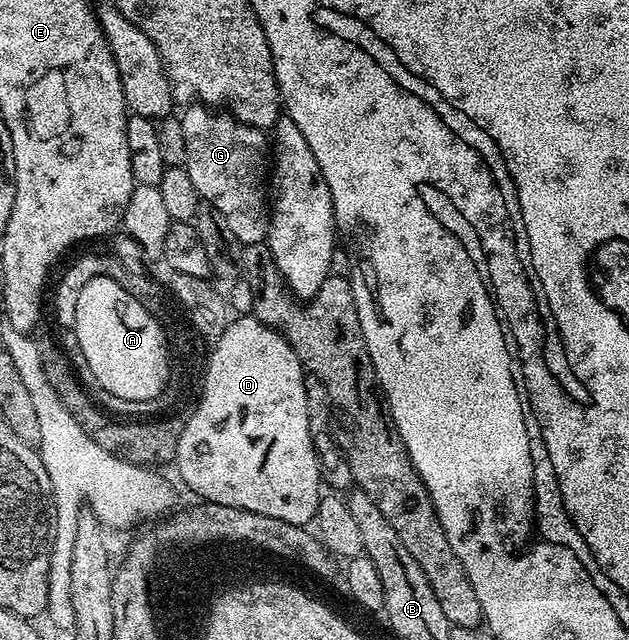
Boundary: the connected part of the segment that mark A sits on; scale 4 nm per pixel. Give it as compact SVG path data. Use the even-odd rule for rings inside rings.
M103 275L84 286L82 293L78 293L74 330L98 385L102 385L106 393L114 393L114 397L146 402L160 397L169 386L169 338L160 321L120 282L119 278Z

